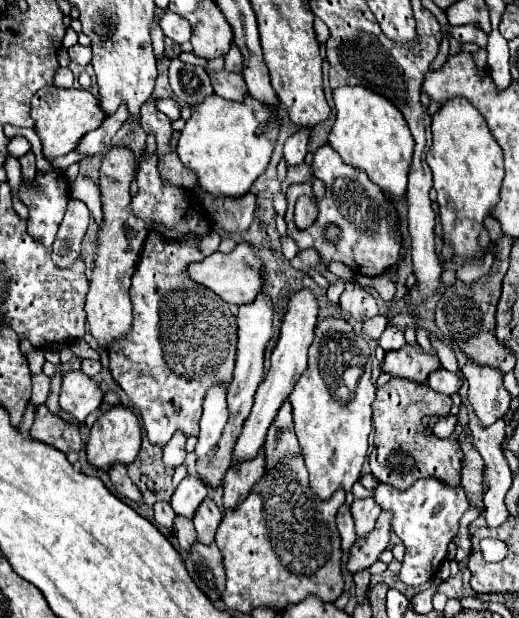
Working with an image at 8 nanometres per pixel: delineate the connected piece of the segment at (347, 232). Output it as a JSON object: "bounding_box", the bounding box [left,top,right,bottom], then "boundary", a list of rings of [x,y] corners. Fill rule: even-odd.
{"bounding_box":[284,144,400,276],"boundary":[[[328,144],[314,152],[314,160],[310,168],[312,168],[312,176],[324,182],[326,194],[322,200],[316,200],[320,216],[316,224],[312,224],[308,230],[298,230],[294,226],[292,214],[294,214],[294,202],[298,196],[306,194],[314,198],[312,184],[310,182],[294,184],[286,192],[288,210],[284,214],[284,220],[288,226],[288,238],[292,238],[298,244],[298,252],[314,248],[324,266],[328,266],[330,262],[342,262],[348,268],[352,268],[354,274],[362,274],[362,276],[380,276],[384,270],[394,266],[398,262],[398,252],[400,252],[400,220],[390,198],[382,194],[382,190],[372,182],[368,182],[368,186],[362,188],[360,182],[356,182],[358,170],[354,166],[344,164],[338,152]],[[330,224],[340,228],[340,238],[334,242],[326,238],[326,228]]]}

